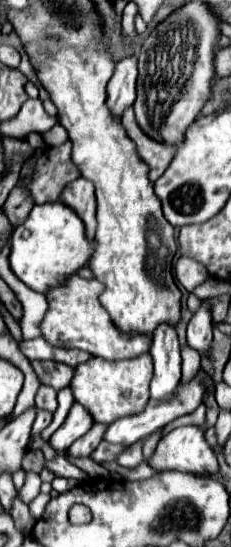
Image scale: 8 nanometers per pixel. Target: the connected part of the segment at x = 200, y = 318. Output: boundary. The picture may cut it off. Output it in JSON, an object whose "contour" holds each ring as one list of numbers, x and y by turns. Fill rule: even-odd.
{"contour":[[206,302,194,312,188,324,188,346,196,352,210,352,212,344,212,316]]}

